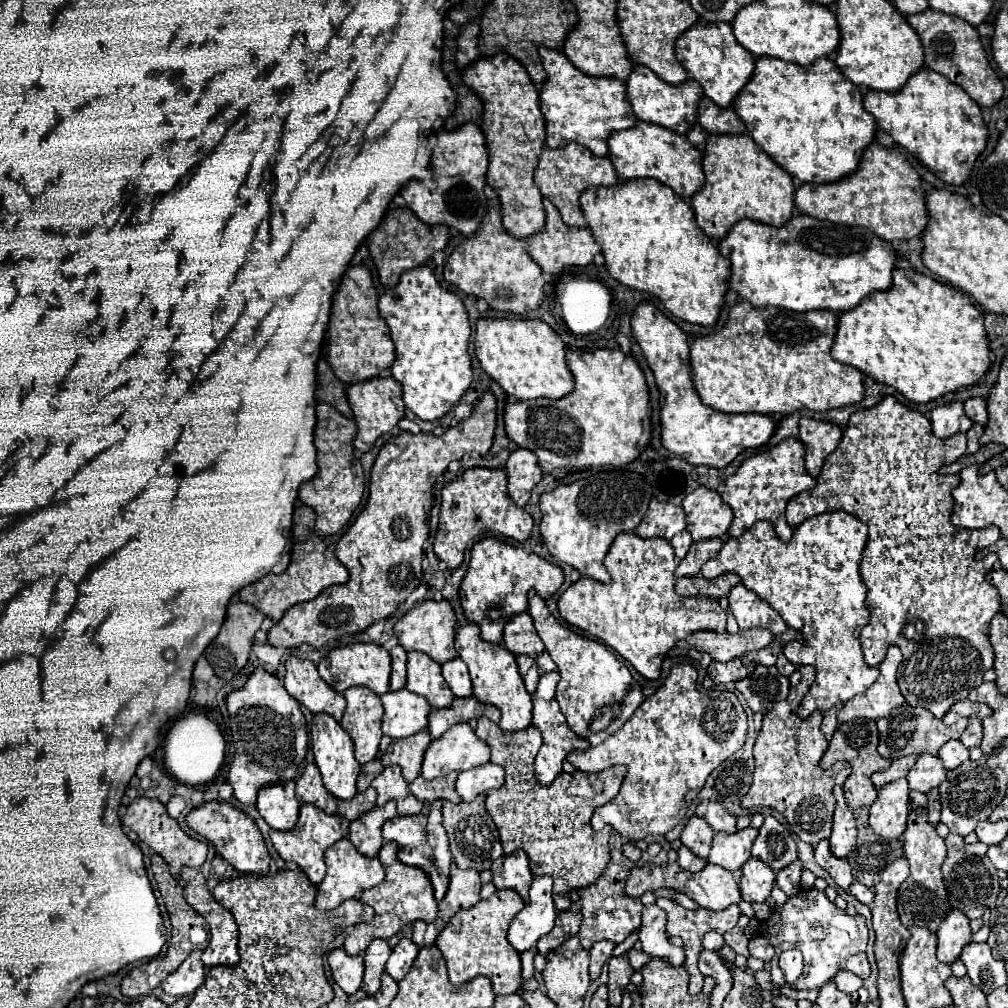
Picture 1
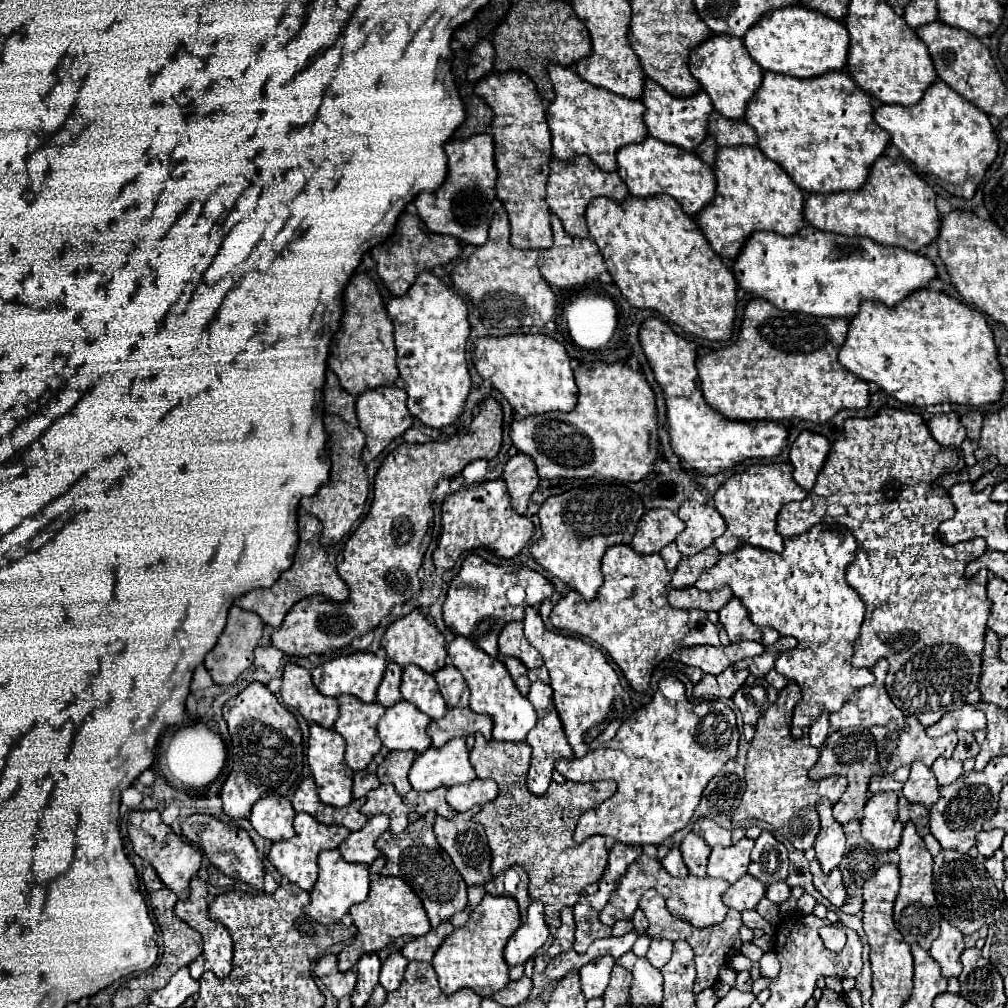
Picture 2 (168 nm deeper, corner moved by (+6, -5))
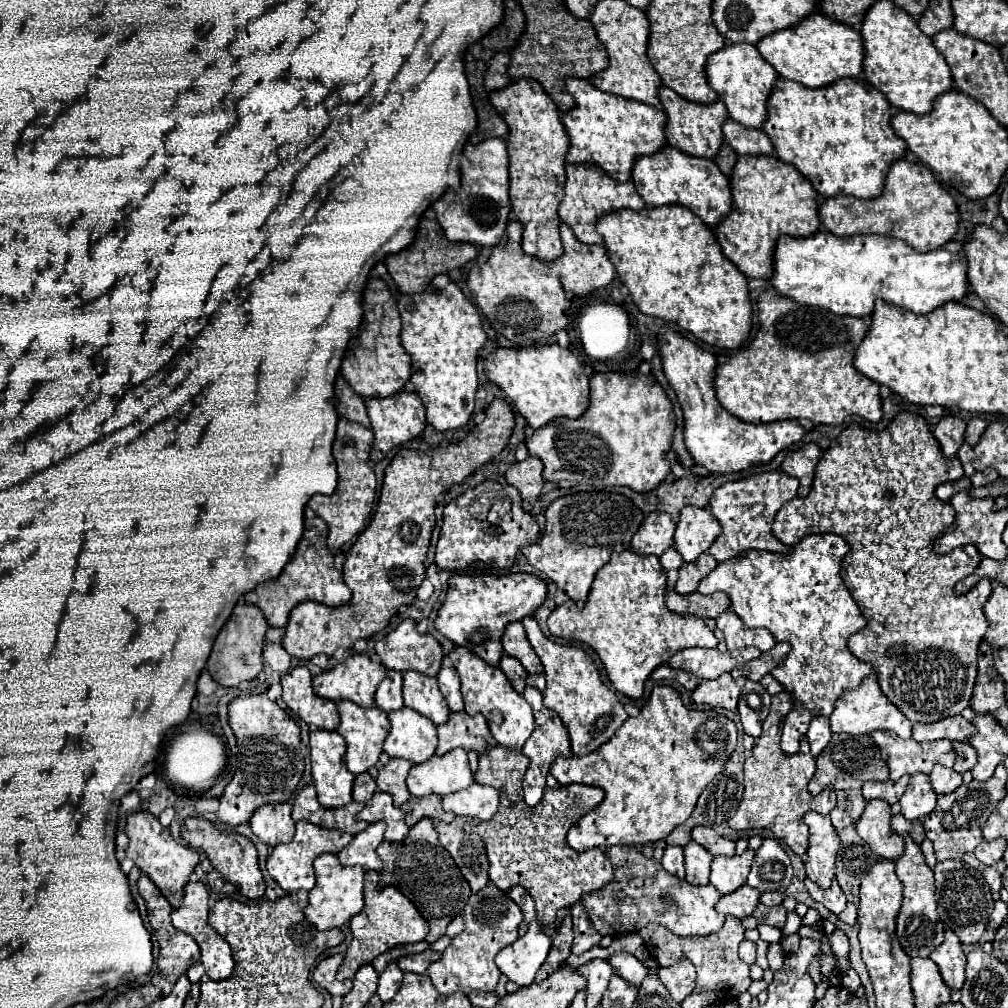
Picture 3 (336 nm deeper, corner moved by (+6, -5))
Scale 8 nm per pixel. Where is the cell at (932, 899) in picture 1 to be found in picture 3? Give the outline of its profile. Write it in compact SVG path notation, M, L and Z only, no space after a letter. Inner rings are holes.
M907 835L903 837L903 841L905 853L895 861L895 873L903 883L903 905L897 915L897 939L909 957L929 957L929 953L943 943L945 931L945 925L937 915L933 871L927 867L921 847L913 843L913 839L909 839Z

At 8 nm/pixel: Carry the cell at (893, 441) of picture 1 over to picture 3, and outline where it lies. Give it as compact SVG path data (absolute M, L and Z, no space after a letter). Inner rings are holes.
M899 413L883 431L871 431L871 429L863 429L861 425L849 425L845 431L839 433L837 439L831 441L829 449L823 453L823 457L819 459L817 463L817 469L815 469L815 483L813 483L813 489L807 497L795 497L791 499L789 503L785 503L777 515L775 515L775 521L773 521L773 535L787 547L795 547L805 535L813 535L813 533L835 533L835 535L841 535L851 551L845 555L843 559L843 565L841 565L841 577L845 581L845 585L849 587L853 599L857 601L861 613L865 615L867 619L867 625L853 633L849 637L849 651L861 659L861 661L867 661L873 665L873 671L877 675L877 681L879 681L879 687L881 691L887 695L889 701L893 701L893 705L897 709L901 709L905 713L905 717L911 721L911 723L931 723L931 721L939 721L939 719L945 719L945 717L953 717L953 715L959 715L965 707L969 707L969 699L971 699L971 691L973 691L973 685L975 685L975 675L977 675L977 651L979 651L979 645L983 641L983 635L987 631L987 619L983 615L983 603L989 599L991 595L991 581L985 579L981 583L977 583L969 593L965 595L955 595L953 593L953 587L959 579L971 575L971 571L975 571L975 567L981 563L981 555L977 555L977 547L973 545L965 545L965 547L959 547L957 551L951 551L951 553L945 553L945 555L939 555L933 551L933 541L943 533L947 531L947 527L953 523L953 507L941 499L935 497L935 487L941 485L941 483L947 483L947 481L957 481L963 477L963 465L957 457L951 457L947 459L945 455L941 455L941 447L937 443L937 439L933 437L927 421L917 415L917 413Z

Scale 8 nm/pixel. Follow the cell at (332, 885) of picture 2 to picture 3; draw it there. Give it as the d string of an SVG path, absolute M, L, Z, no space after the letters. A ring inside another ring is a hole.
M325 853L315 859L315 877L317 883L309 891L309 905L303 915L309 923L313 923L319 931L343 927L353 915L363 909L363 875L361 867L341 867L337 855Z

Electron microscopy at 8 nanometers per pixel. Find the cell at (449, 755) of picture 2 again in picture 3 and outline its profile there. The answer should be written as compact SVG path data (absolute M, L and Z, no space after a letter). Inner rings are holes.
M449 751L449 755L433 755L429 761L413 765L407 775L407 789L413 797L429 793L449 795L467 789L473 783L465 751Z

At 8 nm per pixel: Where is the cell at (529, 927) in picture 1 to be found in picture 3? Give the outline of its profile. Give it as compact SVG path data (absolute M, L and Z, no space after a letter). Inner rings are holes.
M529 923L529 931L513 945L507 945L497 953L495 963L499 971L519 987L529 987L535 981L539 967L543 965L551 949L551 939L541 931L539 923Z

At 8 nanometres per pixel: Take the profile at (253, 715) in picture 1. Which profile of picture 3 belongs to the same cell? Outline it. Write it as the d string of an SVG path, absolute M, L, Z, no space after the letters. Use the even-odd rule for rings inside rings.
M265 693L237 697L229 705L229 725L237 737L239 759L233 779L227 783L217 817L229 825L249 823L257 807L265 803L285 803L295 797L303 775L303 755L299 725Z

